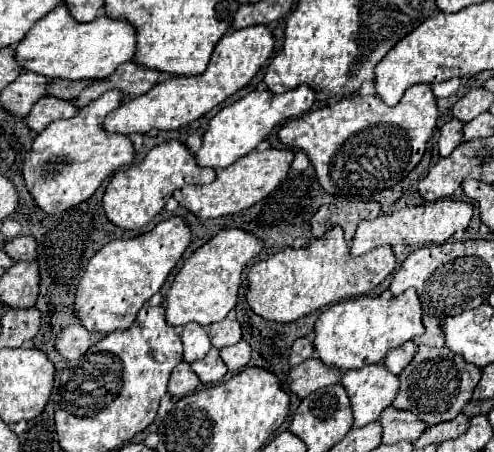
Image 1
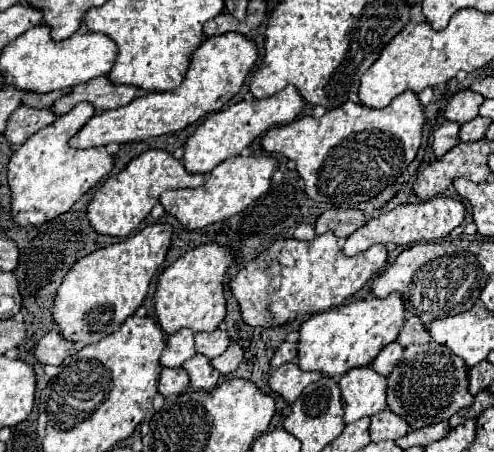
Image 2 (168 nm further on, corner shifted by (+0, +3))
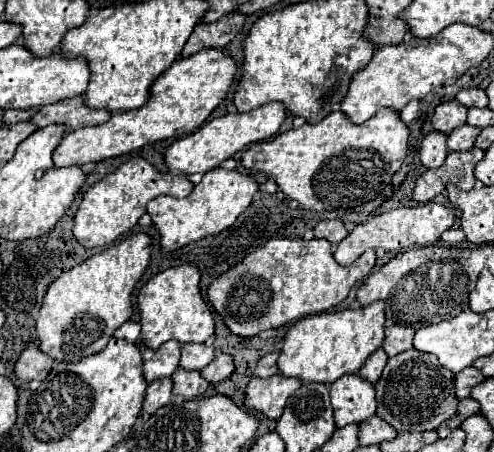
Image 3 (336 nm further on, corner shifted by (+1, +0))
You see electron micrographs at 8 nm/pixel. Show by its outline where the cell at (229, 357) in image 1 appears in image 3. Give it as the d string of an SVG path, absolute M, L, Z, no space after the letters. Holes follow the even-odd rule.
M227 353L217 355L205 369L201 369L201 375L209 383L219 383L219 381L227 379L231 373L233 373L233 357Z

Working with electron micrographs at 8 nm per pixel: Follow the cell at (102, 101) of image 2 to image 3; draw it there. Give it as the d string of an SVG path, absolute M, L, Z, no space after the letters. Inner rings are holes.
M77 95L67 101L57 101L55 105L45 105L37 115L31 117L31 123L37 127L63 123L73 131L79 127L105 123L111 119L111 115L113 113L107 113L107 109L87 109L87 105L83 105L83 95Z

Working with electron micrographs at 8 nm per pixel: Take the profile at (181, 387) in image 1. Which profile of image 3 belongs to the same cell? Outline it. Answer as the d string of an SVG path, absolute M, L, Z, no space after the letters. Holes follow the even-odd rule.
M169 377L151 381L149 387L147 387L143 411L155 413L159 407L163 407L163 405L167 405L171 401L171 393L173 393L173 381Z

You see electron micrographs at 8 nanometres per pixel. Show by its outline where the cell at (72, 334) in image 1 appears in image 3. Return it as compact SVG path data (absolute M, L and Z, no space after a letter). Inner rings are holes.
M33 343L31 347L27 347L21 357L15 363L15 373L19 379L23 381L31 381L31 379L43 379L47 377L47 373L51 371L55 361L51 361L51 357L47 357L47 353L43 353L39 349L39 343Z

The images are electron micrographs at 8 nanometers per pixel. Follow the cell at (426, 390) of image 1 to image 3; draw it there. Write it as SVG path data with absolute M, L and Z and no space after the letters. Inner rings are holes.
M409 349L387 361L385 371L379 379L377 413L399 433L437 429L445 419L449 419L457 411L457 405L459 399L455 397L455 373L443 369L435 355Z

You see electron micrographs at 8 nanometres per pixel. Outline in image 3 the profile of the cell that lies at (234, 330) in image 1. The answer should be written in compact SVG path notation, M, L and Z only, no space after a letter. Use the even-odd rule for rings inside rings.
M187 343L181 345L181 363L183 369L203 369L207 363L215 359L215 347L205 343Z

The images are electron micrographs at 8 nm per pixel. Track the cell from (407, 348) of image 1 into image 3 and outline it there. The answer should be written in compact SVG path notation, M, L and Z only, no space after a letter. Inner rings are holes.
M377 349L367 359L367 363L361 367L361 377L367 379L369 383L377 383L379 377L381 377L381 373L383 373L383 369L385 369L385 365L387 365L387 361L389 361L387 353L383 353L383 349Z

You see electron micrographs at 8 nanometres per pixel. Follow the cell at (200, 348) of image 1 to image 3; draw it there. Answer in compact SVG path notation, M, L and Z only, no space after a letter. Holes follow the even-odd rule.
M167 341L163 347L155 351L155 357L145 361L143 375L147 381L155 381L161 377L171 377L171 373L179 367L179 341Z

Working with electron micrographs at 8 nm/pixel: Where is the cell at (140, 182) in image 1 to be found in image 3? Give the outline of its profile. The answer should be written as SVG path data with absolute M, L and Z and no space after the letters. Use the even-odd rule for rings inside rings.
M133 157L131 161L123 163L117 171L105 175L99 183L89 187L83 195L79 211L75 215L73 235L79 243L87 249L91 247L105 247L115 243L123 233L129 233L139 217L145 213L147 203L157 195L171 195L171 197L187 197L193 189L193 183L185 175L171 175L161 173L155 165L151 165L143 157Z

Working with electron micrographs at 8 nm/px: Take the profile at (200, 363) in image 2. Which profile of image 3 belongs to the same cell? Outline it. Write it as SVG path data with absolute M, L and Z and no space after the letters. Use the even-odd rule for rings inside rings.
M179 367L173 375L173 393L177 395L183 395L185 399L195 399L195 397L201 397L207 389L209 389L209 383L207 379L199 373L199 371L187 371L183 367Z

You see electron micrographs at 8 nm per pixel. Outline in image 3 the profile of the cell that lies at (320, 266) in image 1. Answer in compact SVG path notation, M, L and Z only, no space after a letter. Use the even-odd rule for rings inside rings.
M277 237L249 253L231 271L219 275L209 285L209 301L235 335L251 337L265 329L283 327L301 317L335 309L353 287L369 277L375 259L375 251L367 249L353 265L345 267L335 261L331 243L325 239L305 241Z

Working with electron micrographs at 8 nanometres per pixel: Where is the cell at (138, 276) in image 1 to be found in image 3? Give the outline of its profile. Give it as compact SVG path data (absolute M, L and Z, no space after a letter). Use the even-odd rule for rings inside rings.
M143 231L133 233L55 279L45 293L37 319L41 349L57 361L73 363L101 351L109 343L113 331L133 315L131 295L151 261L151 249L151 235Z

